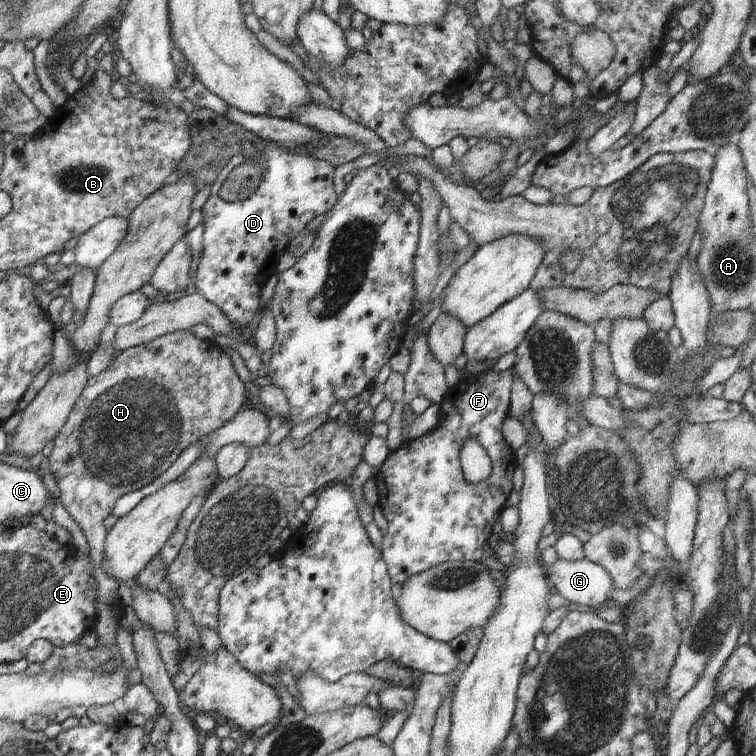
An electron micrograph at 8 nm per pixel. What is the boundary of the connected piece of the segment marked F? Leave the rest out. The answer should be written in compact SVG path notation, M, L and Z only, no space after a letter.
M511 369L506 371L490 371L484 370L482 373L470 374L465 378L459 380L455 385L451 386L447 393L444 395L443 401L440 404L440 419L439 424L432 431L428 431L426 434L419 436L415 439L409 439L400 445L396 450L389 453L386 460L379 466L378 472L373 475L373 479L376 482L376 488L379 496L378 506L382 509L386 520L388 520L388 532L386 536L383 537L383 543L380 547L381 555L386 561L389 577L391 578L392 584L402 584L405 583L409 576L423 573L427 568L432 568L434 565L439 565L440 563L446 561L482 561L482 554L484 550L482 545L487 543L489 535L492 534L492 526L497 520L497 516L508 500L509 494L512 492L512 480L488 480L488 482L472 481L468 482L464 478L461 462L459 459L459 452L462 448L462 444L468 439L476 439L482 448L486 450L488 456L491 458L491 466L493 467L494 474L500 478L502 474L506 476L508 470L514 470L517 468L517 463L515 459L514 449L506 442L506 439L502 436L501 428L504 419L509 415L509 404L511 399L511 388L513 385L513 372Z

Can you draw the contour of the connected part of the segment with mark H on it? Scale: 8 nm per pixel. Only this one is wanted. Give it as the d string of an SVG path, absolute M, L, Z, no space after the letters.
M174 331L162 335L160 338L154 339L149 343L130 347L124 351L110 363L109 367L102 373L91 376L86 381L84 390L80 393L76 404L72 407L71 414L67 418L65 425L55 438L55 446L49 456L50 470L56 477L57 486L60 489L61 503L67 510L68 514L76 521L76 524L82 529L86 540L88 541L90 552L89 555L93 562L94 576L98 589L98 608L96 620L93 625L94 631L97 634L97 640L102 647L106 649L112 647L116 640L116 630L120 626L117 617L117 610L113 603L118 589L118 582L115 578L106 574L101 568L103 554L105 551L105 538L107 528L104 526L104 521L111 515L114 505L120 497L125 494L140 490L143 486L154 482L157 476L160 476L166 469L172 466L172 463L180 456L181 452L188 448L193 442L199 441L206 435L209 435L217 428L224 426L238 411L249 403L248 392L245 390L245 384L237 372L236 366L231 361L227 354L222 354L220 347L211 341L204 341L192 335L191 331Z

